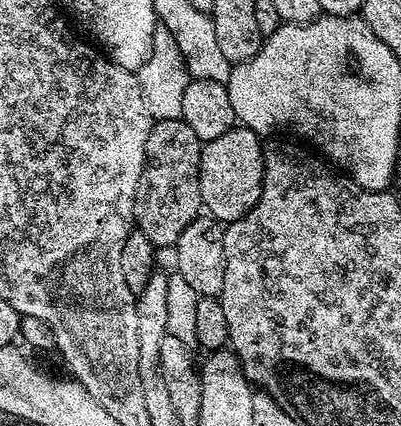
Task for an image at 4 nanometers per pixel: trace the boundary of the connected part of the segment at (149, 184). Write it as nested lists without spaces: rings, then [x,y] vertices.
[[[154,120],[150,125],[146,157],[136,186],[134,228],[154,244],[155,249],[173,249],[180,234],[203,211],[200,194],[200,154],[204,141],[196,138],[192,126],[180,120]]]

